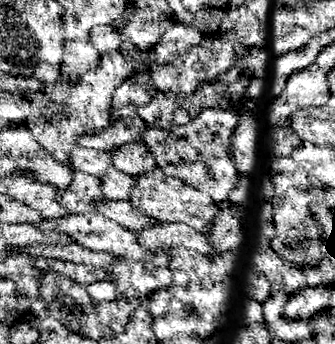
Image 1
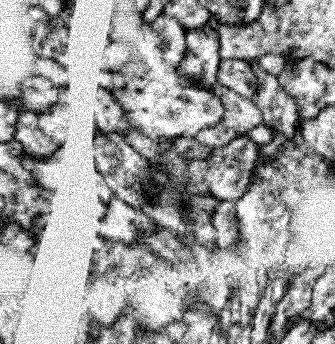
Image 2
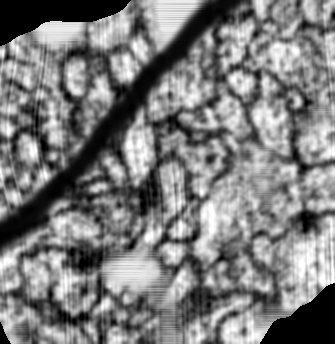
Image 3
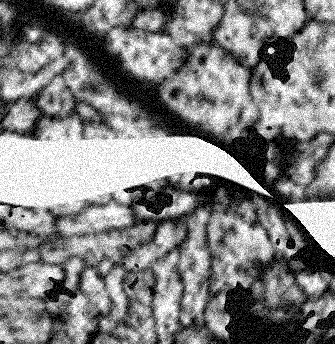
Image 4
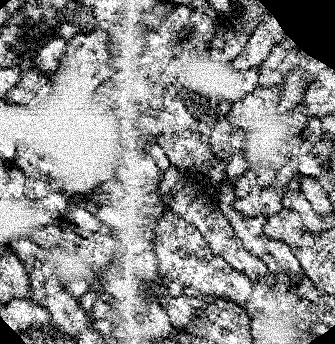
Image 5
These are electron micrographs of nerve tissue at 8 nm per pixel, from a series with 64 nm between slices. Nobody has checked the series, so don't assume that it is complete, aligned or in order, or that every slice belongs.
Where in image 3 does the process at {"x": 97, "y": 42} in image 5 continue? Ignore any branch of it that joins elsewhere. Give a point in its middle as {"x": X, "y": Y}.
{"x": 271, "y": 116}

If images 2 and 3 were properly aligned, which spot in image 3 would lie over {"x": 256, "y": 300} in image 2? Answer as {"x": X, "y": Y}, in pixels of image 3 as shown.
{"x": 145, "y": 296}

